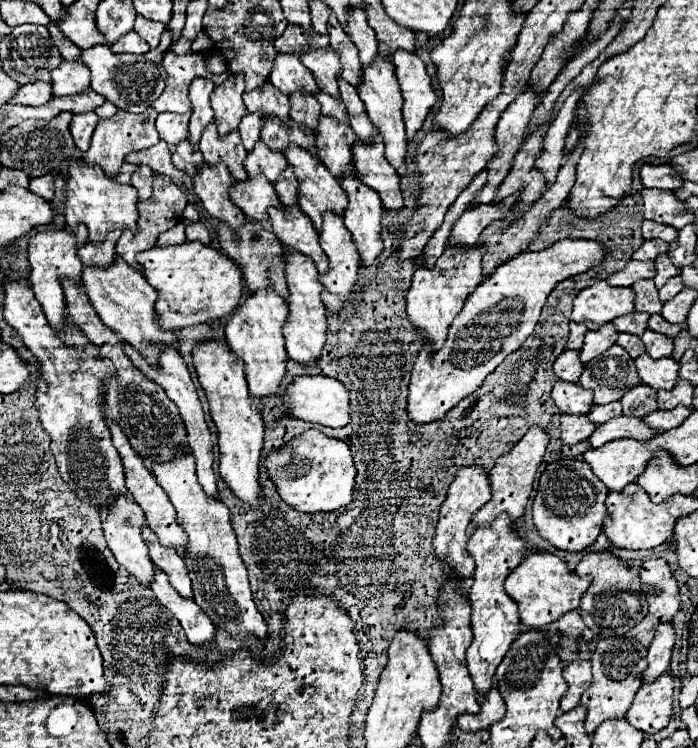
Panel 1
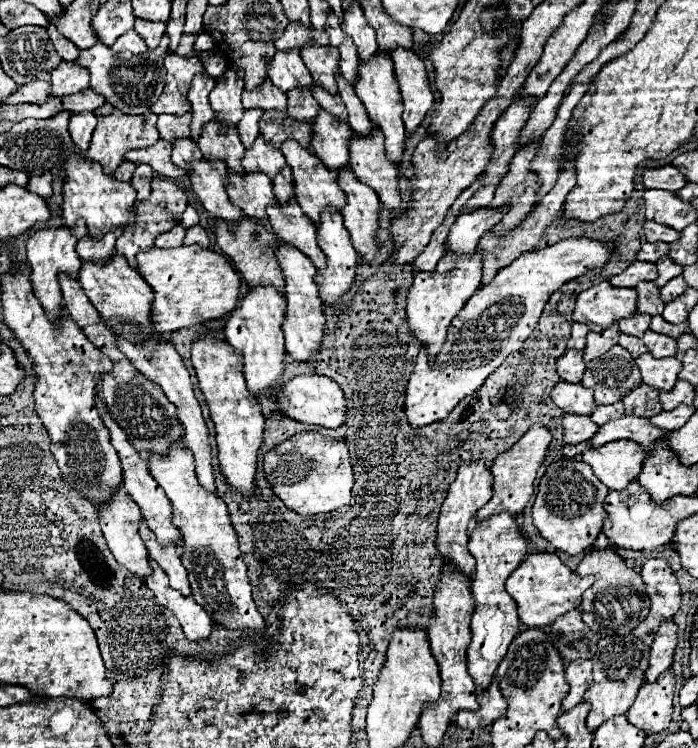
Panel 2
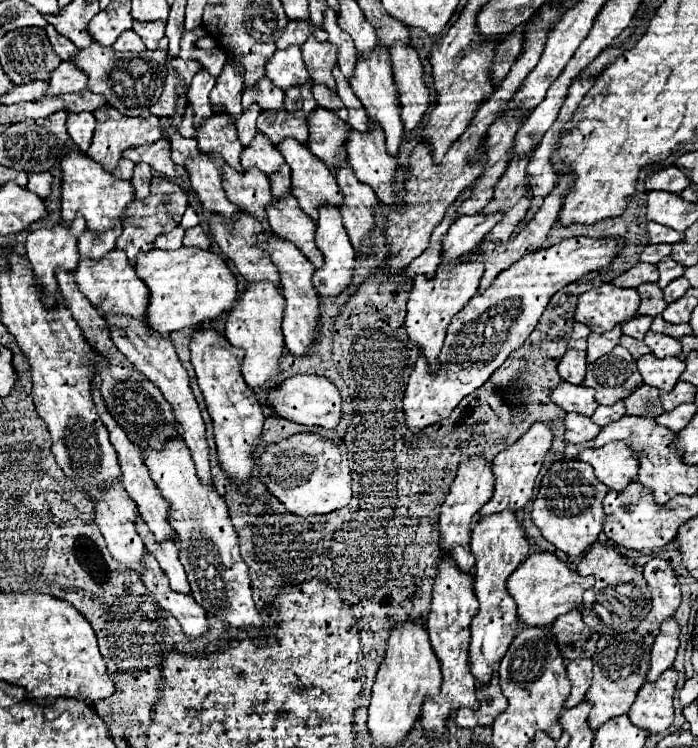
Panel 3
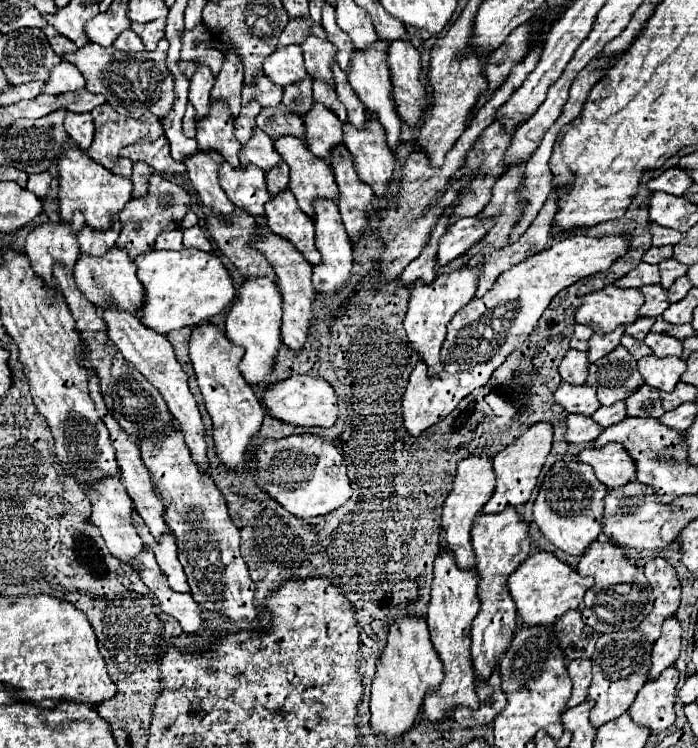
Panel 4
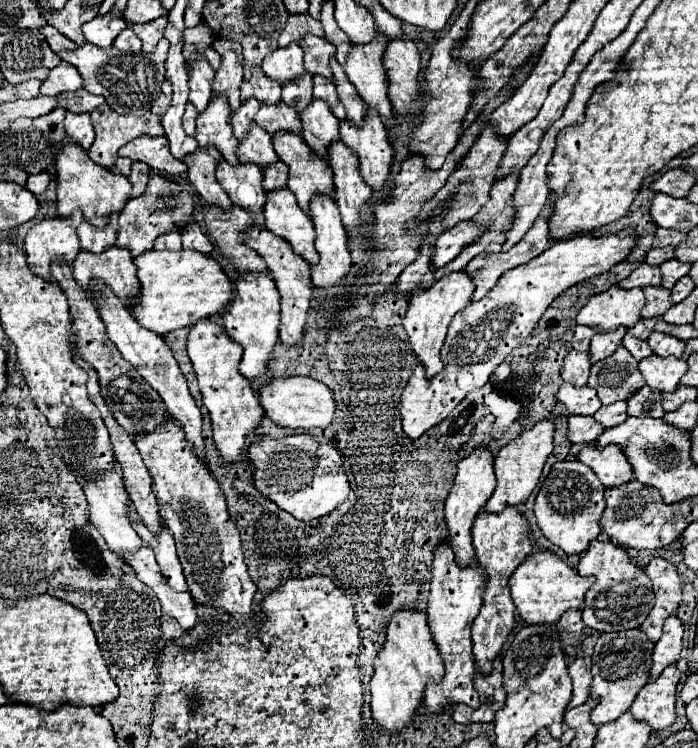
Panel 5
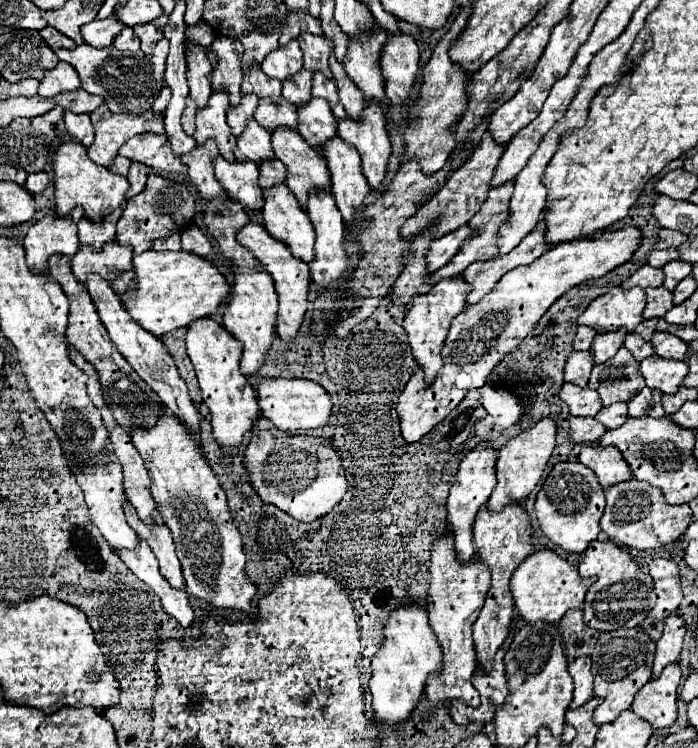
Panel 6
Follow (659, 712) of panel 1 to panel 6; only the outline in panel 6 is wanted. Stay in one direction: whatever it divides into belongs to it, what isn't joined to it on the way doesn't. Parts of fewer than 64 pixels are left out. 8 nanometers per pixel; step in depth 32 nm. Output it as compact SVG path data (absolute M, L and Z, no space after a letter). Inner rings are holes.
M668 664L660 678L650 680L634 698L632 712L646 720L652 728L668 728L676 720L676 698L680 684L678 664Z

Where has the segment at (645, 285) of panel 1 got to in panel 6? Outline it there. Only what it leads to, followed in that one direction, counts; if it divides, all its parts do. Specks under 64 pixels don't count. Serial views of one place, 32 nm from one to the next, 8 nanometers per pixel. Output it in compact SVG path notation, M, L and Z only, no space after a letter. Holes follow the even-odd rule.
M664 286L660 288L646 288L646 308L644 318L660 318L664 316L674 304L672 304L672 292L668 292Z

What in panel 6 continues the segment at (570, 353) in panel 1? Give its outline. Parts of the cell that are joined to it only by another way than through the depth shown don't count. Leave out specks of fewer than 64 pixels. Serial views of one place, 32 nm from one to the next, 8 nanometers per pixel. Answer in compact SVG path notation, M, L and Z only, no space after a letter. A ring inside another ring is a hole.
M572 352L566 360L564 366L564 382L576 384L576 386L586 386L590 378L590 370L594 366L592 352Z

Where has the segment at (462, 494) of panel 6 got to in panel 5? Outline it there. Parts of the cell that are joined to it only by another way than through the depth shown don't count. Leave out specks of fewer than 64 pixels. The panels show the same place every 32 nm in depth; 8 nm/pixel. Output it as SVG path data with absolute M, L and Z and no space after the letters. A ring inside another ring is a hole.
M474 450L468 458L460 460L458 462L458 474L454 478L454 486L446 498L446 504L444 504L444 524L446 524L446 530L448 530L448 544L450 548L454 550L456 554L456 562L464 568L464 566L470 566L474 562L474 548L472 548L472 536L470 536L470 528L472 528L472 522L476 518L476 514L484 508L484 504L488 502L488 498L492 496L496 488L496 478L494 478L494 456L490 452L480 452Z

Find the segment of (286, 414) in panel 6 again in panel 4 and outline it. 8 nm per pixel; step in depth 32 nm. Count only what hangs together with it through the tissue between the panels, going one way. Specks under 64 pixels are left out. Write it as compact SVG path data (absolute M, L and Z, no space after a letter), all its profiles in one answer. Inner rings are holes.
M292 376L288 380L276 382L264 392L262 404L268 408L270 416L296 426L322 426L330 428L338 420L338 394L324 378L314 376Z

